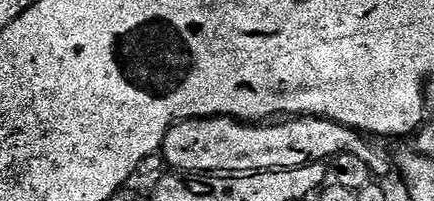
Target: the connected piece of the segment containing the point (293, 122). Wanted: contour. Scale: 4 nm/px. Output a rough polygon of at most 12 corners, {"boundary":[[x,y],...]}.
{"boundary":[[320,116],[180,120],[161,156],[176,173],[240,174],[393,156]]}

